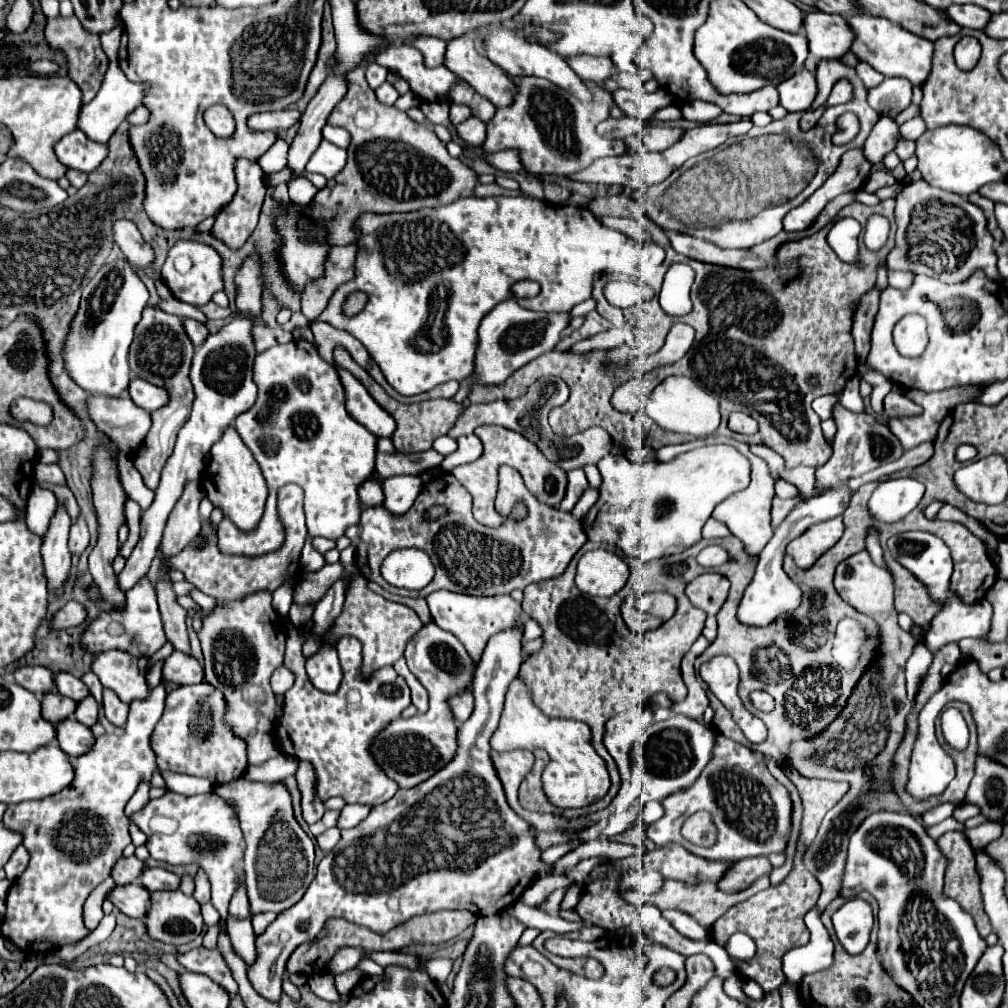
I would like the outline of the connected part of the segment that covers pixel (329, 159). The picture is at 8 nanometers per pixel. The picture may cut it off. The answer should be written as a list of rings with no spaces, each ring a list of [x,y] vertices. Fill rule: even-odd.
[[[321,141],[321,145],[317,147],[317,151],[311,155],[311,159],[307,163],[307,171],[325,175],[329,181],[333,177],[333,175],[329,175],[329,171],[341,171],[341,167],[345,165],[345,159],[347,159],[345,149],[339,149],[333,143]],[[323,171],[327,171],[327,173],[323,173]]]

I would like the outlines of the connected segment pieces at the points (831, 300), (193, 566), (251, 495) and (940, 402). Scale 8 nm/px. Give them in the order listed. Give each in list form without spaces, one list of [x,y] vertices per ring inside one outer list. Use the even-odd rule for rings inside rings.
[[[885,199],[875,207],[851,203],[849,207],[843,207],[839,211],[839,215],[837,215],[839,219],[853,217],[853,219],[859,219],[863,225],[865,225],[867,217],[873,213],[885,215],[891,221],[891,239],[889,239],[887,247],[883,247],[881,251],[869,251],[865,245],[859,247],[861,265],[841,261],[837,257],[837,253],[829,247],[827,231],[831,229],[831,225],[823,227],[821,231],[817,231],[811,237],[803,237],[801,241],[789,241],[789,243],[781,245],[775,251],[775,265],[757,269],[757,271],[717,267],[711,263],[701,263],[695,259],[689,259],[685,255],[679,255],[677,251],[671,249],[669,239],[665,237],[663,229],[651,227],[655,243],[661,245],[667,253],[667,257],[663,261],[663,271],[667,271],[667,267],[671,267],[673,263],[687,263],[693,267],[693,271],[695,271],[695,283],[691,289],[693,309],[691,309],[691,313],[681,315],[681,317],[667,315],[663,309],[659,309],[659,301],[657,301],[659,283],[653,285],[653,289],[655,289],[653,301],[647,301],[645,307],[635,307],[635,309],[647,309],[647,337],[645,337],[647,341],[641,339],[635,347],[635,353],[653,355],[657,349],[661,349],[669,329],[675,323],[687,323],[695,329],[693,347],[679,363],[673,363],[669,367],[657,367],[655,371],[663,373],[663,377],[679,375],[679,373],[687,373],[687,377],[695,377],[693,369],[695,367],[701,369],[701,385],[705,385],[705,387],[709,385],[709,393],[713,391],[713,395],[717,397],[717,401],[721,405],[721,427],[717,431],[719,435],[729,435],[725,413],[743,411],[747,415],[753,415],[759,423],[759,433],[749,435],[745,441],[747,443],[763,443],[763,445],[771,447],[785,459],[787,469],[801,465],[801,451],[815,451],[815,449],[827,451],[827,447],[831,451],[831,445],[821,431],[821,419],[811,409],[811,401],[823,393],[841,393],[847,383],[847,375],[853,377],[857,373],[857,355],[855,355],[855,343],[853,343],[853,333],[851,333],[853,331],[853,311],[857,311],[857,299],[861,299],[861,295],[865,295],[865,291],[871,291],[875,287],[877,269],[881,265],[885,265],[885,257],[893,249],[893,241],[895,241],[893,239],[893,227],[895,227],[893,207],[895,207],[895,199]],[[809,375],[819,377],[817,389],[807,385]]]
[[[297,485],[281,487],[279,499],[277,499],[277,513],[279,513],[281,525],[285,527],[285,543],[277,551],[271,551],[271,555],[257,555],[253,559],[245,559],[245,555],[225,555],[217,547],[217,527],[211,523],[211,519],[205,519],[197,539],[193,539],[193,543],[189,543],[189,547],[185,547],[185,551],[181,551],[181,553],[173,555],[173,559],[169,559],[169,569],[181,571],[189,583],[193,583],[205,595],[211,595],[221,601],[241,599],[241,597],[261,591],[261,589],[275,591],[285,579],[291,577],[287,573],[293,569],[293,563],[299,559],[305,537],[307,537],[301,487],[297,487]]]
[[[229,425],[223,431],[221,439],[211,447],[211,463],[205,469],[205,491],[213,505],[221,507],[223,515],[231,517],[231,521],[239,529],[251,531],[259,523],[267,499],[267,485],[257,461],[253,459],[249,447],[241,441],[233,425]],[[211,467],[217,467],[217,471],[211,473]]]
[[[969,385],[965,387],[953,387],[947,391],[925,393],[917,389],[911,390],[911,398],[923,406],[923,413],[919,417],[899,417],[889,419],[889,429],[893,435],[901,441],[903,451],[909,451],[911,447],[917,447],[925,441],[933,441],[937,435],[937,429],[949,411],[953,411],[959,403],[973,402],[985,387]]]

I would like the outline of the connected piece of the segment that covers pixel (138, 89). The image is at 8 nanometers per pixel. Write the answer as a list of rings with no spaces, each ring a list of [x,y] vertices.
[[[113,61],[113,63],[109,63],[107,75],[103,79],[103,85],[101,85],[101,91],[97,93],[97,97],[91,103],[81,107],[79,119],[77,119],[79,121],[77,129],[85,131],[85,135],[89,135],[89,139],[93,139],[95,143],[107,143],[109,137],[119,127],[119,123],[125,121],[127,113],[131,113],[137,105],[141,105],[141,97],[143,97],[143,87],[137,83],[131,83],[119,69],[117,61]]]

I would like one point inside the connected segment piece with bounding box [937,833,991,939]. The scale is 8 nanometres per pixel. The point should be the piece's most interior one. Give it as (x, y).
(961, 880)

